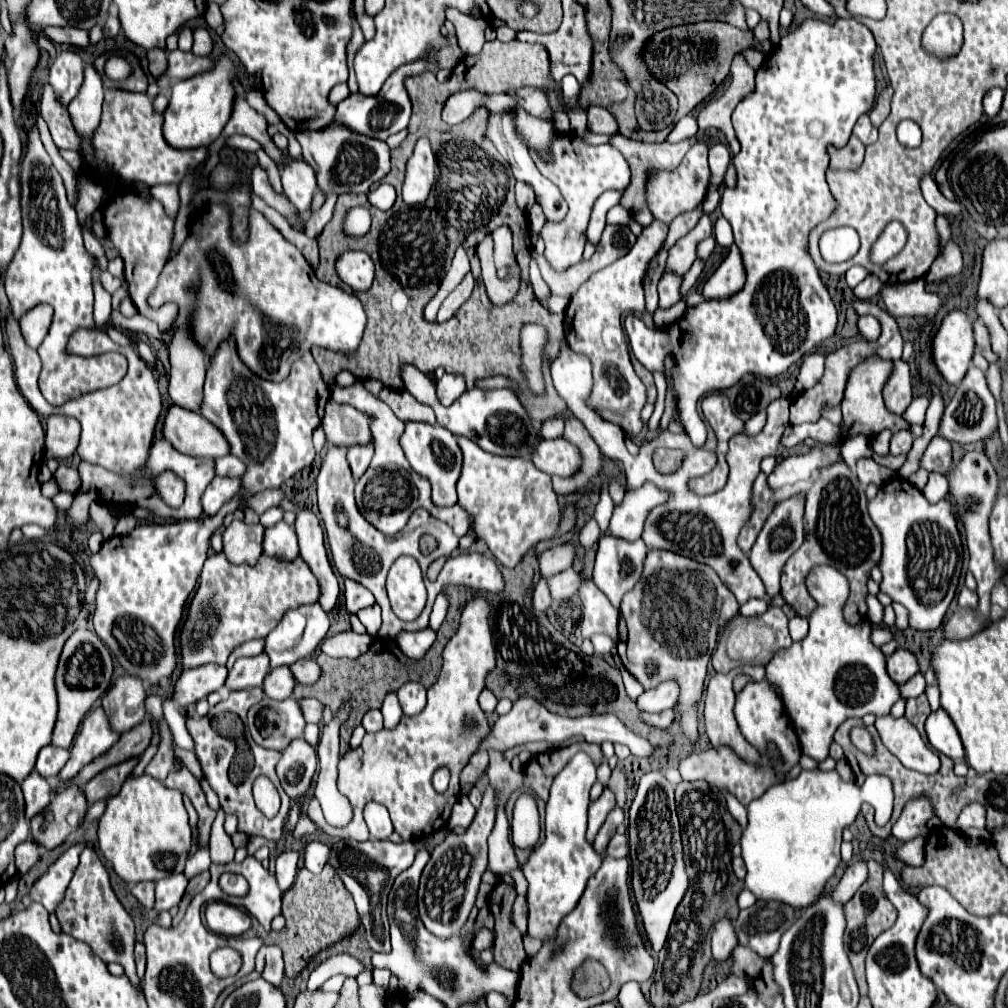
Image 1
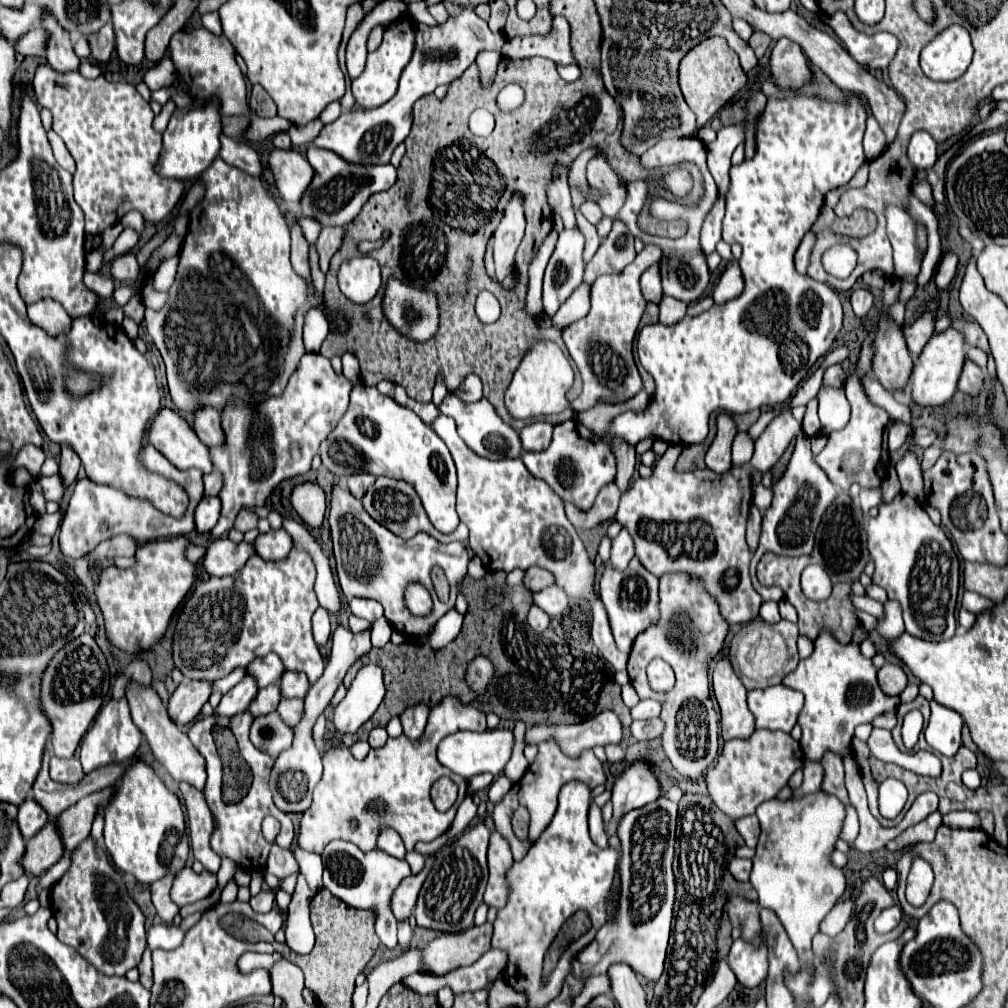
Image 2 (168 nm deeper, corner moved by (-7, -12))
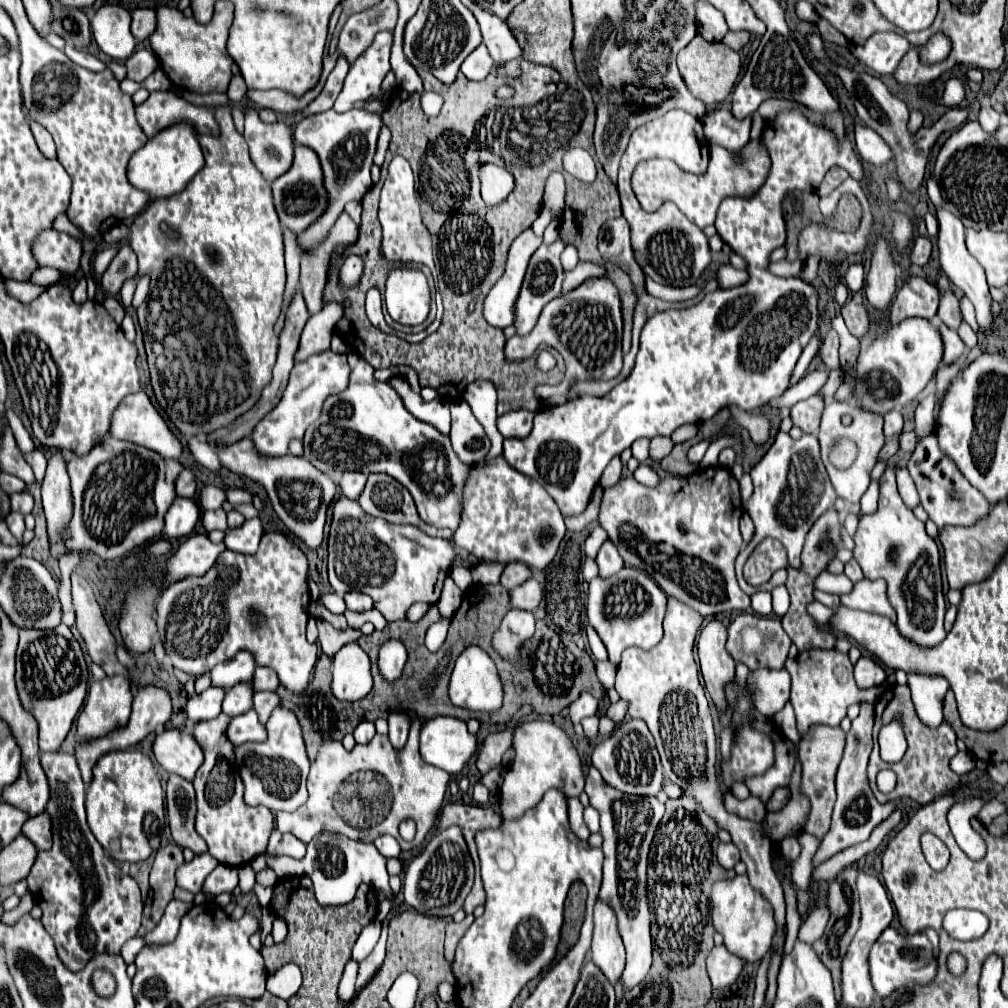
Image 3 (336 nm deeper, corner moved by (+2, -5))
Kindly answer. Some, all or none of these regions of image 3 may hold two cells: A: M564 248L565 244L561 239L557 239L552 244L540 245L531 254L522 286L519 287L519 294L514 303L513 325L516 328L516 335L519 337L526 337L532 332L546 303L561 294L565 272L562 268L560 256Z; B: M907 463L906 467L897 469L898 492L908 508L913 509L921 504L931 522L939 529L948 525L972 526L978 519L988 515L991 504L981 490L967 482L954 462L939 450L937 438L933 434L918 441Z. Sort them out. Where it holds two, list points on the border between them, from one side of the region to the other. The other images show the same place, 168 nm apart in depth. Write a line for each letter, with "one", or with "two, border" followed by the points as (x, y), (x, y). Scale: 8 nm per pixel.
A: one
B: two, border (906, 467), (914, 485), (921, 503)

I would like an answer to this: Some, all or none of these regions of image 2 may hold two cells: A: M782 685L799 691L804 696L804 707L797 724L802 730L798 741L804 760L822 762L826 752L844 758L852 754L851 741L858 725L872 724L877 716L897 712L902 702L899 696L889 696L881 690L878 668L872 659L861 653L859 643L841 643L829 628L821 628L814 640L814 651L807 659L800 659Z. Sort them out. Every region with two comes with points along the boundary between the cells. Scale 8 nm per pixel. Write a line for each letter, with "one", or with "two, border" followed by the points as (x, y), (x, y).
A: one

